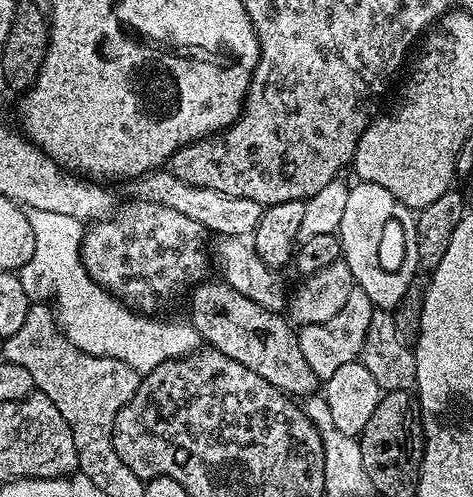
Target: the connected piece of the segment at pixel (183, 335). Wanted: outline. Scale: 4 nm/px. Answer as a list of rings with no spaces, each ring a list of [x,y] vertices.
[[[30,208],[27,213],[34,230],[35,250],[30,261],[19,269],[23,290],[27,290],[30,301],[51,305],[61,331],[79,350],[92,356],[122,360],[138,374],[144,374],[163,362],[202,347],[201,336],[192,324],[153,320],[157,318],[138,314],[89,277],[81,261],[81,243],[86,229],[82,221],[52,210]]]

